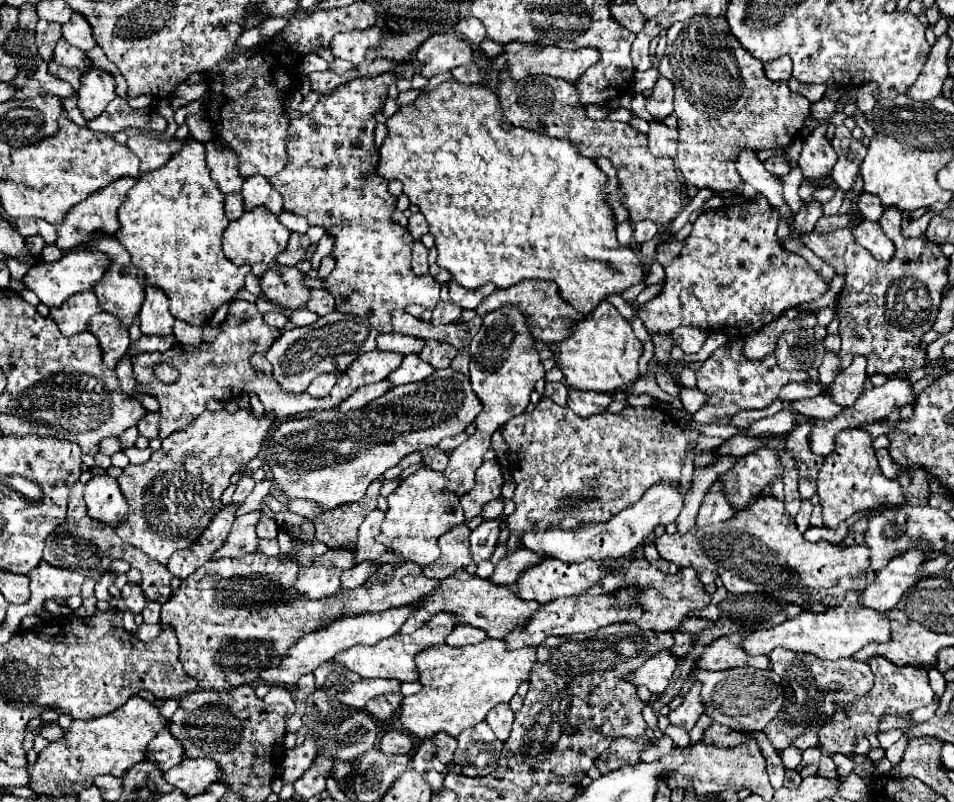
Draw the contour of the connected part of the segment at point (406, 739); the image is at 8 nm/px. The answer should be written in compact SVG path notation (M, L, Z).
M389 730L381 738L379 748L385 754L409 754L413 748L413 736L403 730Z

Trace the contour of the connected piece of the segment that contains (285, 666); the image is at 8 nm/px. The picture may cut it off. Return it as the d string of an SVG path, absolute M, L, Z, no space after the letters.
M401 606L401 608L391 608L385 610L381 614L365 614L365 616L351 616L351 618L343 618L333 622L329 628L319 630L319 632L311 632L303 638L297 640L297 644L293 644L287 652L287 656L281 658L281 664L275 668L267 668L259 674L259 678L271 686L295 686L297 680L303 674L311 674L319 664L331 660L337 652L347 650L351 646L357 644L377 644L379 640L385 640L389 636L393 636L401 624L409 618L409 614L413 614L413 606Z

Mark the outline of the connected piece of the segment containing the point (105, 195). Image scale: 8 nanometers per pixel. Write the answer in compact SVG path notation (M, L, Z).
M123 176L121 180L115 180L113 184L109 184L109 188L101 188L101 192L95 192L93 196L89 196L89 200L77 204L77 208L73 208L73 212L69 212L67 220L57 228L59 240L57 240L57 248L61 250L71 250L75 246L81 246L83 242L87 242L91 238L91 234L95 232L103 232L107 236L113 236L119 228L119 218L117 218L117 210L119 206L127 200L127 192L133 188L133 184L137 182L137 176Z

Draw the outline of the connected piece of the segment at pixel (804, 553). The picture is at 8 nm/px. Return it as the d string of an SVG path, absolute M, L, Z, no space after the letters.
M763 494L757 496L757 500L753 504L747 504L743 510L737 510L731 520L727 520L723 524L717 524L717 528L715 526L711 526L711 528L691 528L687 534L679 534L679 532L677 534L663 534L663 536L655 536L653 544L655 544L657 552L661 554L661 558L665 558L667 562L677 564L679 568L707 568L707 562L709 562L711 564L709 568L713 568L721 576L723 586L731 594L749 594L749 592L767 592L769 594L769 592L773 592L779 600L789 600L791 604L797 604L797 606L801 606L803 610L809 610L809 612L823 612L827 606L831 606L835 602L841 602L849 590L863 590L865 586L869 586L875 580L875 572L869 566L869 548L867 546L851 546L851 548L841 550L841 548L837 548L829 542L807 542L803 538L803 534L797 530L797 526L793 524L793 520L783 514L783 502L775 500L773 496L763 496Z

